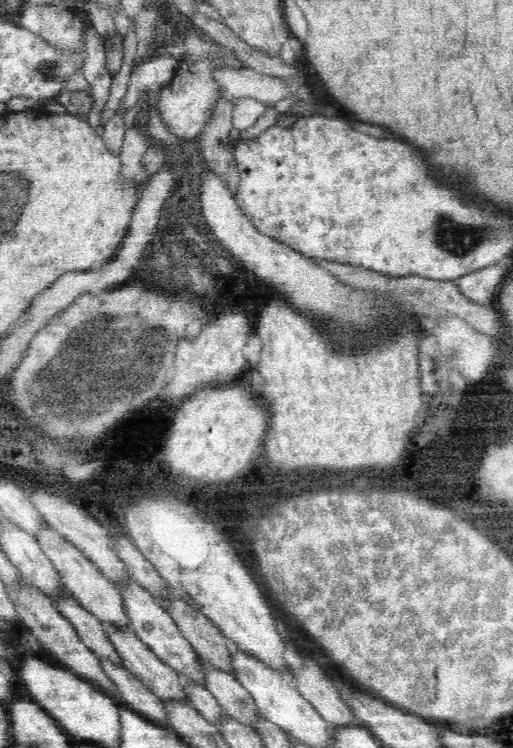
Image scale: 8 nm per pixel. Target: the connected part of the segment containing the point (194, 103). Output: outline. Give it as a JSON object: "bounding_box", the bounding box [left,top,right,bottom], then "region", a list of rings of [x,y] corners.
{"bounding_box":[155,59,221,141],"region":[[[208,59],[193,63],[185,69],[177,69],[173,78],[155,94],[158,96],[157,104],[162,115],[164,129],[182,141],[195,140],[206,120],[204,108],[214,100],[218,90],[221,88],[208,75]]]}

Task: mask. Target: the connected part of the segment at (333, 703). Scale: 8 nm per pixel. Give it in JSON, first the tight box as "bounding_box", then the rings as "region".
{"bounding_box":[293,659,361,728],"region":[[[305,659],[305,665],[294,669],[293,685],[314,708],[336,728],[361,726],[349,704],[341,697],[339,689],[322,674],[321,662]]]}

